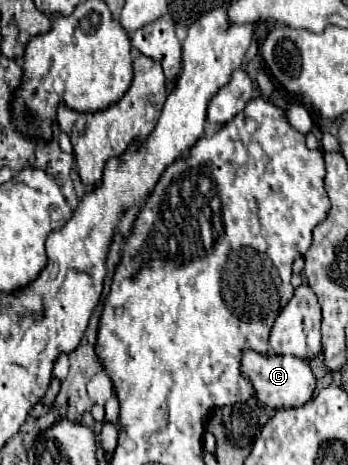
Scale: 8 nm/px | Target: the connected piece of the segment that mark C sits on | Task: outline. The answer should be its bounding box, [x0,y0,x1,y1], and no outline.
[242,351,316,409]

